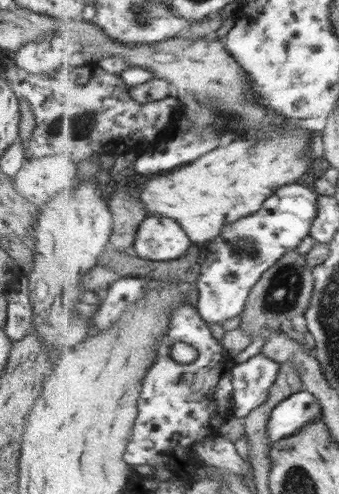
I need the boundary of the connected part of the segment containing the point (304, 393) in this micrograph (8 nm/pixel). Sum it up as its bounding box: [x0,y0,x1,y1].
[268,390,323,442]

